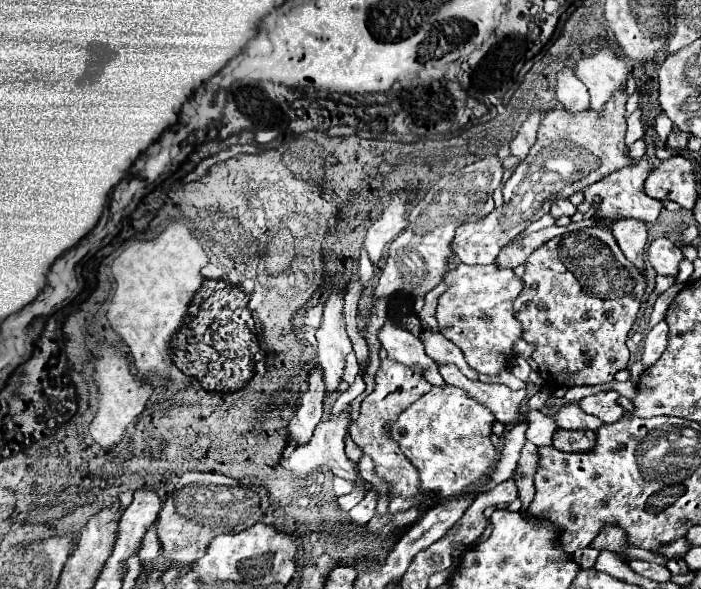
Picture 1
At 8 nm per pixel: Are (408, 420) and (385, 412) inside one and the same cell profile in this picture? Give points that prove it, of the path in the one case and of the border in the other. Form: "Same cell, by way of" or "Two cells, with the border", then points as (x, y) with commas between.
Two cells, with the border (423, 397), (415, 401), (406, 411), (403, 411), (391, 427), (391, 437), (399, 446)

